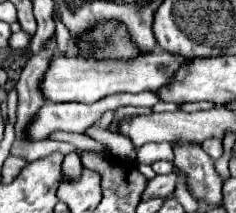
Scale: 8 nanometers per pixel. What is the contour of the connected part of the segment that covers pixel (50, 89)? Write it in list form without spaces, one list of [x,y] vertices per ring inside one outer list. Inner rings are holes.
[[[148,52],[134,62],[118,64],[118,62],[86,62],[86,58],[74,56],[54,56],[42,82],[40,92],[50,102],[96,102],[106,94],[116,92],[154,92],[160,86],[166,86],[178,68],[180,60],[168,52]],[[96,96],[96,98],[90,98]]]

